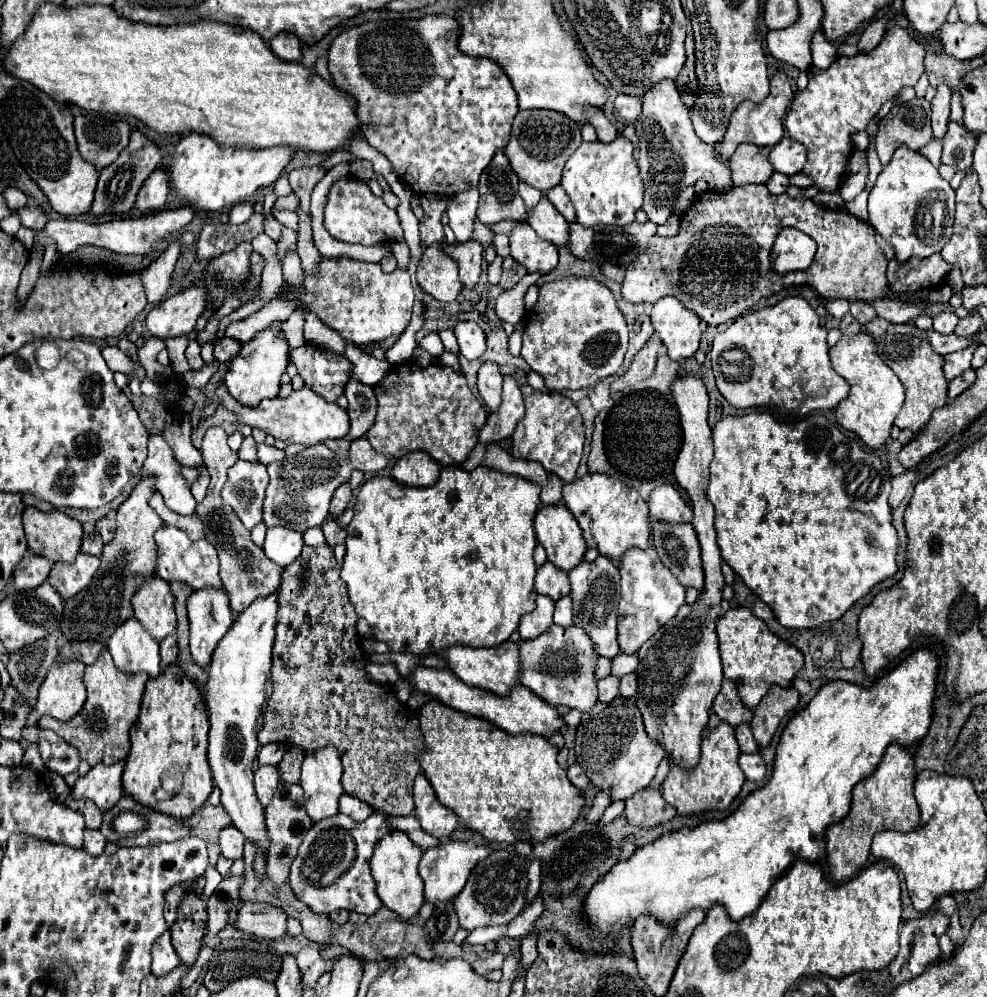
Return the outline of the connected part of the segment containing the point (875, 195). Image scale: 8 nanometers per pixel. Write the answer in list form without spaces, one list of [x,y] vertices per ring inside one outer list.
[[[902,145],[896,149],[892,161],[882,167],[872,187],[868,223],[894,247],[898,261],[904,263],[910,257],[928,257],[938,253],[952,235],[954,191],[924,155]]]

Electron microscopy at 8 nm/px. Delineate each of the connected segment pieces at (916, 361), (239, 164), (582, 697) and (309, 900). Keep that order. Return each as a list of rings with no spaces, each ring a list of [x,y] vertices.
[[[886,333],[884,337],[880,337],[876,341],[876,345],[878,345],[878,355],[882,357],[882,361],[898,375],[898,379],[902,381],[902,385],[906,389],[906,401],[904,401],[894,425],[900,429],[910,429],[912,433],[918,433],[928,423],[934,409],[944,407],[948,403],[948,395],[946,395],[948,381],[942,375],[944,357],[938,355],[928,341],[920,341],[920,337],[916,339],[912,335]]]
[[[192,133],[184,137],[172,155],[172,167],[168,169],[170,179],[178,195],[202,211],[220,211],[232,207],[238,201],[250,197],[260,187],[270,187],[284,167],[292,161],[294,147],[266,147],[266,149],[246,149],[246,147],[220,147],[216,139]]]
[[[552,625],[536,639],[520,639],[520,683],[532,689],[550,705],[568,705],[578,711],[590,711],[598,701],[594,661],[598,653],[590,637],[580,627]]]
[[[374,811],[364,823],[356,823],[352,817],[340,813],[332,819],[312,823],[290,867],[288,885],[292,893],[318,915],[330,915],[338,909],[374,915],[380,909],[380,897],[376,895],[376,881],[370,873],[370,857],[376,841],[394,831],[386,819],[388,813]]]

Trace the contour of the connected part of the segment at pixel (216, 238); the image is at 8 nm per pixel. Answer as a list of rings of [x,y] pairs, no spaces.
[[[254,213],[242,225],[206,225],[198,241],[198,259],[214,259],[242,241],[252,241],[264,231],[264,215]]]

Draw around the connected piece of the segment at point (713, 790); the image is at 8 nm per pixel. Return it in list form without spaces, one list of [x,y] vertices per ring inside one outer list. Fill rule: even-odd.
[[[720,723],[710,735],[702,739],[702,757],[692,771],[670,767],[668,779],[662,785],[664,799],[678,811],[678,815],[696,815],[702,811],[724,811],[734,801],[744,785],[744,773],[738,767],[740,749],[734,739],[734,729],[728,723]]]

